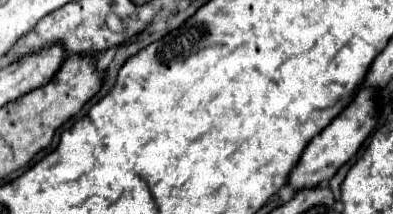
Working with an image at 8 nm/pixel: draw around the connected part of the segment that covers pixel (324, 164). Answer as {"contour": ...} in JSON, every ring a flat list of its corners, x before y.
{"contour":[[361,89,357,93,357,97,329,123,329,127,325,127,325,131,321,131,321,135,317,135,303,151,301,159,297,161,297,165,291,169,287,185,293,191,301,191,301,189,313,189,317,187,317,183,325,183,329,181,343,163,347,163,357,149,361,147,361,143,369,137,369,133,373,131,377,119,375,119,375,101,373,101,373,89]]}

